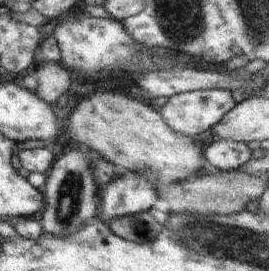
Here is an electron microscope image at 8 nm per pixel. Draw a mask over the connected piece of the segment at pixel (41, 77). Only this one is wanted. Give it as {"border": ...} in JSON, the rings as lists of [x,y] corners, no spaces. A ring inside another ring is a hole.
{"border":[[[49,61],[45,66],[31,69],[38,83],[37,95],[50,103],[55,102],[69,87],[71,72],[60,62]]]}

